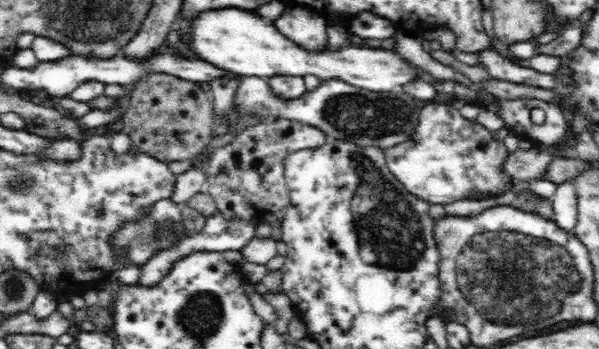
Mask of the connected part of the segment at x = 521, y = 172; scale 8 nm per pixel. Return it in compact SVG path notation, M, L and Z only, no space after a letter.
M517 150L510 154L502 166L508 178L517 178L517 181L529 182L533 179L541 179L551 161L552 154L541 150L521 151Z

